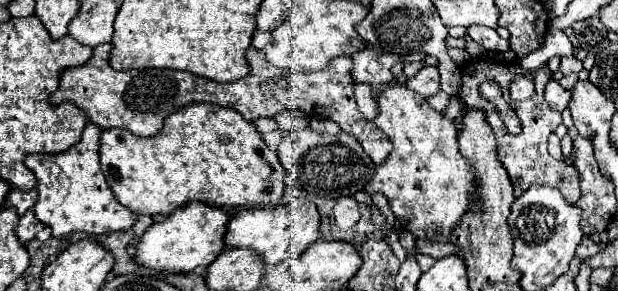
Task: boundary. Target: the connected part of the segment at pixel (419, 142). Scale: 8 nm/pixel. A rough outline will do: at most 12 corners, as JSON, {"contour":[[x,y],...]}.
{"contour":[[401,83],[375,95],[383,193],[415,239],[449,241],[473,199],[457,129]]}

